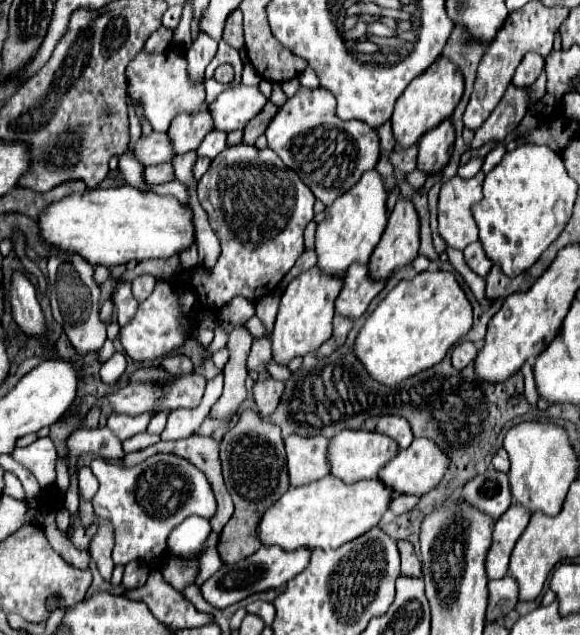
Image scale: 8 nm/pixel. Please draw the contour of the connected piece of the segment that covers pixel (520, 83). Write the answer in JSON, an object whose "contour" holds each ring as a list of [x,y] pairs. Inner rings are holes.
{"contour":[[[537,53],[525,55],[525,59],[521,61],[521,65],[519,65],[517,71],[515,71],[513,85],[515,85],[515,87],[531,87],[531,85],[535,83],[535,79],[539,77],[541,69],[543,69],[543,59],[541,59],[541,55],[537,55]]]}

